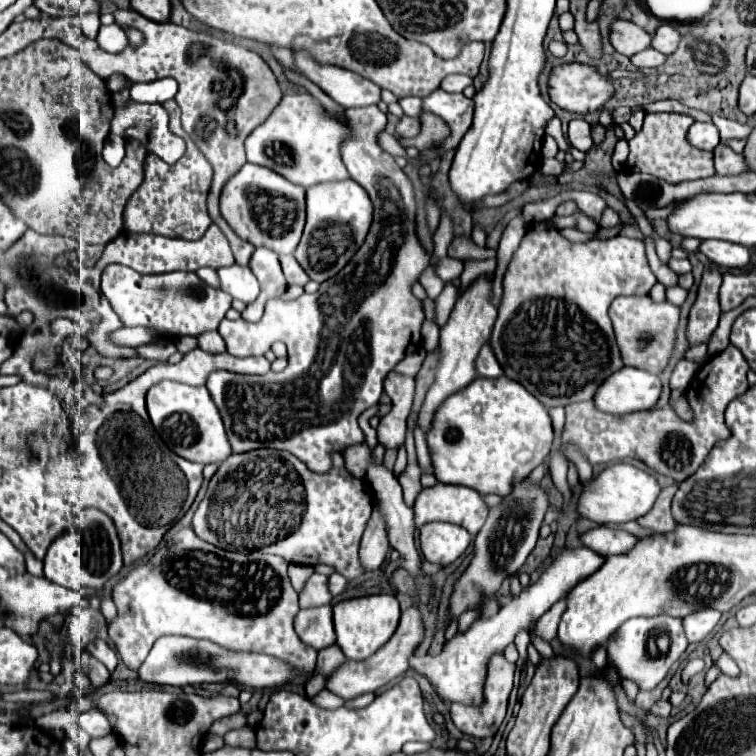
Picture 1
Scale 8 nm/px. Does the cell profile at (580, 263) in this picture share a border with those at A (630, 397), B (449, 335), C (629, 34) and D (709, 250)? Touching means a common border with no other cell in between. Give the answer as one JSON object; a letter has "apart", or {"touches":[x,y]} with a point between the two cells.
{"A":{"touches":[606,380]},"B":{"touches":[493,325]},"C":"apart","D":"apart"}

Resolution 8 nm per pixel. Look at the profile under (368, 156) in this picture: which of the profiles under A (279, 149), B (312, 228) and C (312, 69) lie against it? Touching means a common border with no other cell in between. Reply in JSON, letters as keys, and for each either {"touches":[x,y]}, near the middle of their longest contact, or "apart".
{"A":{"touches":[341,150]},"B":{"touches":[367,231]},"C":{"touches":[362,106]}}

